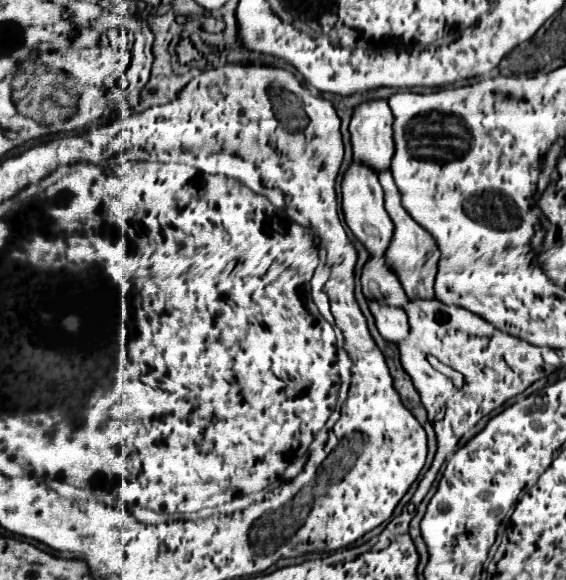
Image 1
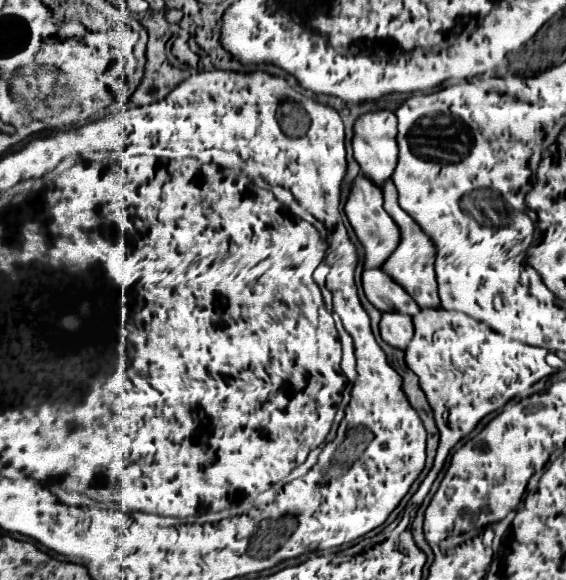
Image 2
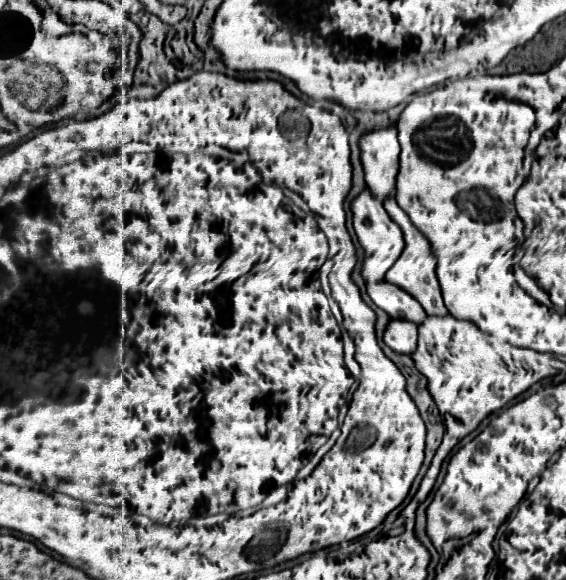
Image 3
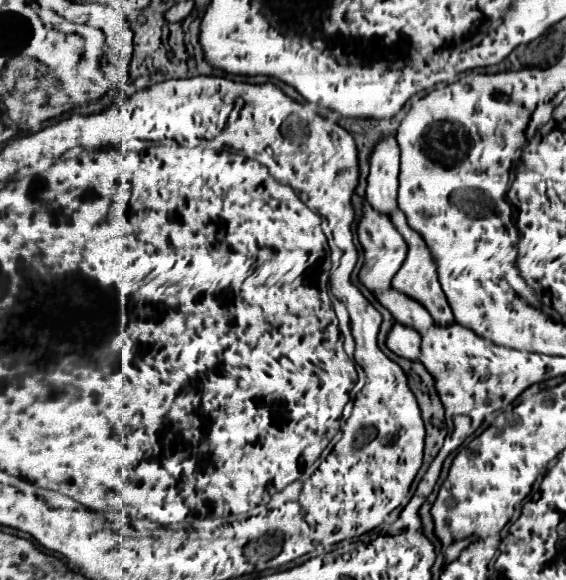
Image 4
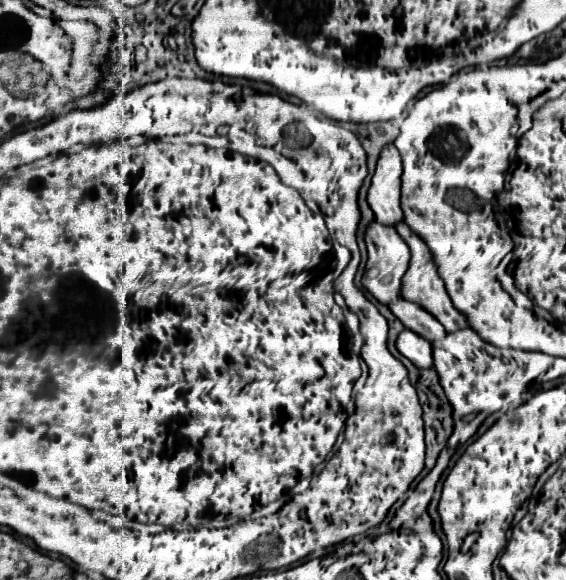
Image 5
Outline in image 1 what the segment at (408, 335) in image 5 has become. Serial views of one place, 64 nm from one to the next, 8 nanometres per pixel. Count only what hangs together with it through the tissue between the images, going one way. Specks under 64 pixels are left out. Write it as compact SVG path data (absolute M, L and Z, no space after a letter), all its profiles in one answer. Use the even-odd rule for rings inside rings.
M370 302L370 310L376 318L378 332L382 334L384 340L398 344L400 340L408 338L408 316L400 308L392 306L382 306L376 302Z

